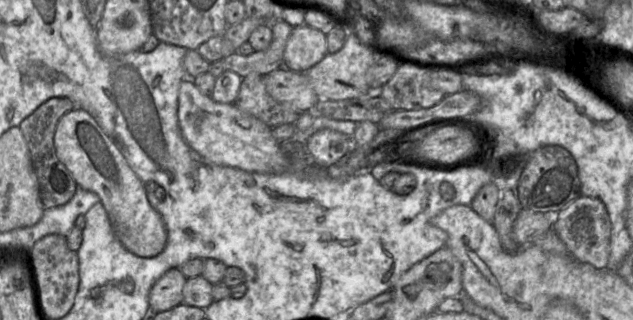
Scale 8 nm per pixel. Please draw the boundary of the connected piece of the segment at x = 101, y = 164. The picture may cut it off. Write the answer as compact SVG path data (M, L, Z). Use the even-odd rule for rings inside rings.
M74 108L59 120L54 147L77 186L98 195L114 234L126 250L141 258L155 257L164 250L167 230L161 215L150 205L144 184L128 165L117 143L87 111Z

